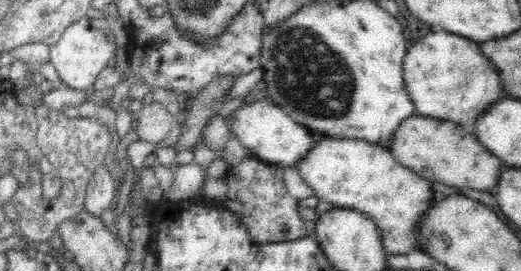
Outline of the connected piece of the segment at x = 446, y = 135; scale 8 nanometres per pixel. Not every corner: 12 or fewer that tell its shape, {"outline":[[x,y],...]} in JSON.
{"outline":[[411,114],[393,159],[432,184],[492,193],[503,165],[460,124]]}

